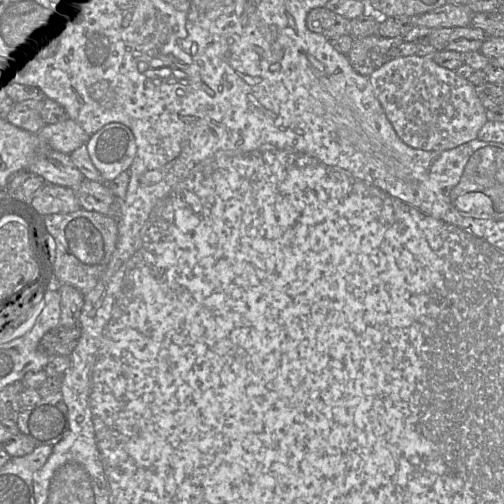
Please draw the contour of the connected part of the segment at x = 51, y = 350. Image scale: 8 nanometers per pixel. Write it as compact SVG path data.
M57 326L47 332L38 344L38 350L49 356L70 356L81 336L80 326L65 328Z

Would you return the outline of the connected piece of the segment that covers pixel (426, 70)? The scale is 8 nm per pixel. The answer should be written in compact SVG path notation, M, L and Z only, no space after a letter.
M411 55L390 60L375 70L369 76L369 81L398 137L412 148L426 151L455 148L477 139L478 132L488 121L475 86L455 71L439 66L431 57Z

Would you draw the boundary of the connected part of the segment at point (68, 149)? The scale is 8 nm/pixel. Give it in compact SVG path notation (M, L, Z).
M70 118L54 124L45 124L37 134L45 145L44 148L68 155L85 145L90 138L90 135Z

